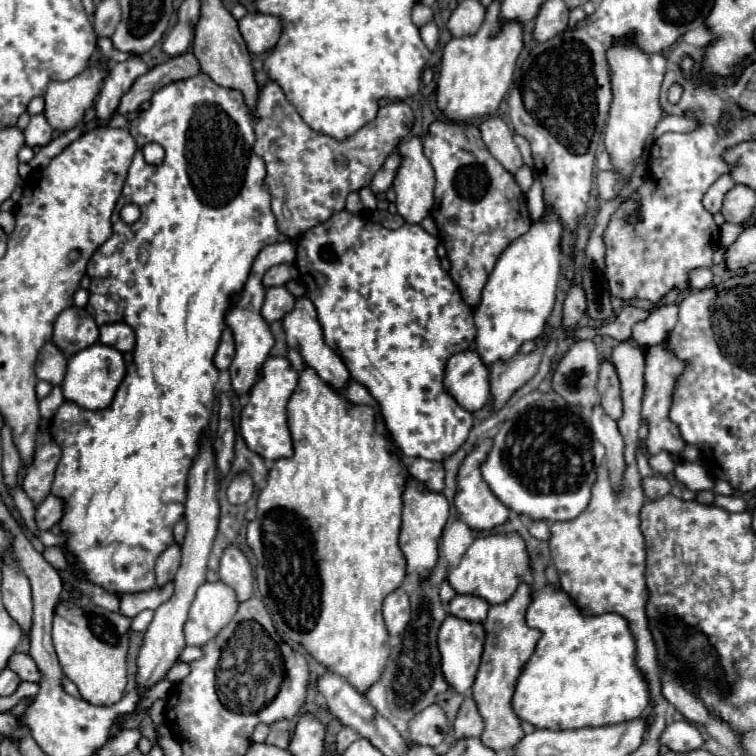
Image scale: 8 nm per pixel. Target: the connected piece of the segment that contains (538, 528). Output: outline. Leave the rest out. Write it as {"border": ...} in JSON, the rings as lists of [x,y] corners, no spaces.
{"border":[[[532,521],[532,525],[528,527],[528,531],[536,537],[536,539],[548,539],[550,537],[550,529],[546,521]]]}

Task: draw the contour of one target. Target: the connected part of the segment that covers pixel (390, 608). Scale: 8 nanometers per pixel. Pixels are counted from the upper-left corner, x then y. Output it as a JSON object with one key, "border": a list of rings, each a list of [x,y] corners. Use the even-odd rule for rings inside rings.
{"border":[[[402,589],[392,591],[384,599],[384,621],[390,635],[400,635],[410,621],[410,599]]]}

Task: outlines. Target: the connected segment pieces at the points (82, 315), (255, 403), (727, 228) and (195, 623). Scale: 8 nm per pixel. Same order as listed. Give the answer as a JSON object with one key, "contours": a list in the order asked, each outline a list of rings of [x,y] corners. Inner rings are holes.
{"contours":[[[[68,307],[54,323],[52,343],[64,353],[64,357],[72,357],[74,353],[96,343],[98,335],[100,331],[92,315],[88,315],[84,309]]],[[[268,357],[262,363],[260,379],[248,393],[248,405],[244,405],[240,415],[240,433],[246,445],[264,459],[276,461],[292,455],[292,437],[286,421],[286,405],[290,395],[298,385],[298,371],[290,365],[286,357]]],[[[724,223],[720,231],[722,231],[720,247],[724,247],[724,249],[726,249],[726,247],[728,247],[728,245],[732,245],[732,243],[734,243],[734,239],[744,231],[744,227],[742,227],[742,225],[734,225],[734,223]]],[[[222,581],[200,585],[184,625],[186,645],[206,645],[232,621],[236,609],[236,593],[228,585]]]]}

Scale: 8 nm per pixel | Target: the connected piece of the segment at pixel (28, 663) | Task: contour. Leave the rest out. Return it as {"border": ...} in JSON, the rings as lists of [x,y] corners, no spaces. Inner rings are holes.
{"border":[[[14,653],[10,657],[8,667],[12,671],[16,671],[20,675],[22,681],[32,681],[32,683],[40,683],[40,671],[36,667],[36,663],[32,661],[30,655],[22,655],[22,653]]]}

